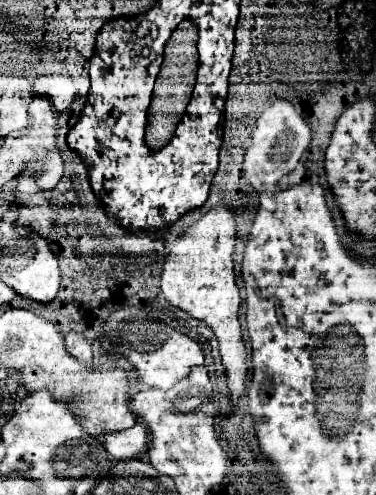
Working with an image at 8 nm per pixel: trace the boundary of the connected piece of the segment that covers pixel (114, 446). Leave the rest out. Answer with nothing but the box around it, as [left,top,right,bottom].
[102,423,148,459]

